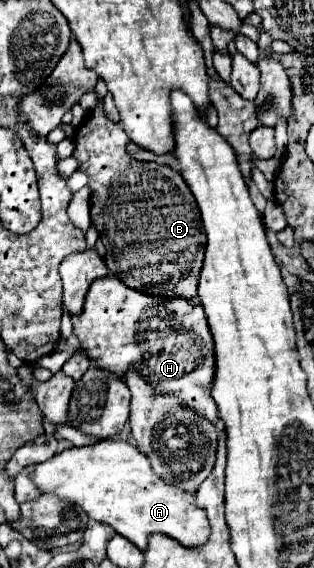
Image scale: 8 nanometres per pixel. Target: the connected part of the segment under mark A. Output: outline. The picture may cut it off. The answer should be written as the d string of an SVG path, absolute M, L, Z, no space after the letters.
M103 439L93 445L65 449L37 463L29 477L43 495L55 495L73 505L81 505L91 519L111 525L141 551L145 551L151 533L165 533L185 547L201 545L209 537L207 515L193 503L195 493L167 485L153 473L145 455L125 441Z

